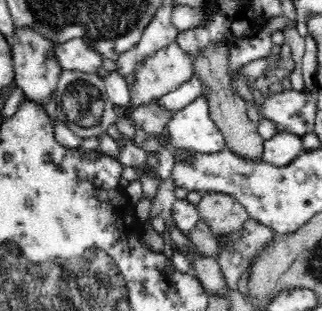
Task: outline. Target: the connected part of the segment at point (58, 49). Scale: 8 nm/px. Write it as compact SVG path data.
M81 37L53 45L52 53L62 71L96 73L103 60L103 56L91 50Z

